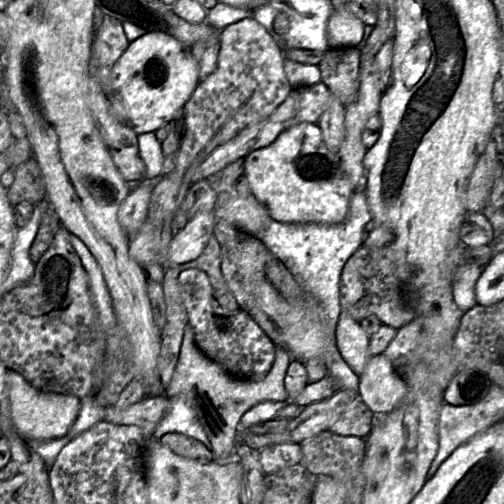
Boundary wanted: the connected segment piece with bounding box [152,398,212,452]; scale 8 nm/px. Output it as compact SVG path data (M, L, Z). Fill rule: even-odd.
M169 398L168 411L157 424L152 437L160 440L164 434L170 432L194 438L212 452L212 444L198 419L196 410L184 400Z

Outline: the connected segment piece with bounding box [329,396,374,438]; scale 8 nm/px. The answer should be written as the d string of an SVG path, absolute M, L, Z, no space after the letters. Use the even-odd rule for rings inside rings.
M357 398L339 419L330 427L329 431L344 436L356 436L367 438L372 429L372 418L374 413L365 404Z

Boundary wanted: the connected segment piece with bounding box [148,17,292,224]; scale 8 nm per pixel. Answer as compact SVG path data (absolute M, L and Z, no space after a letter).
M252 17L229 24L220 31L217 66L207 78L198 83L183 108L183 136L176 153L176 166L153 188L148 212L148 219L152 224L171 222L191 186L183 183L184 174L198 156L208 156L246 127L263 121L287 98L292 86L285 74L284 61L285 57L280 45L266 28Z

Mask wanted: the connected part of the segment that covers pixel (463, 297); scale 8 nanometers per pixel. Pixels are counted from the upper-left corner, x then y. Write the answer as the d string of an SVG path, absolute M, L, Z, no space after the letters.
M466 263L457 267L452 280L453 295L457 307L465 312L476 306L475 285L483 267L475 263Z

